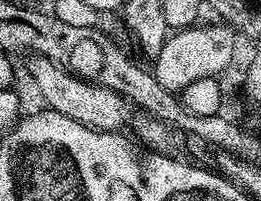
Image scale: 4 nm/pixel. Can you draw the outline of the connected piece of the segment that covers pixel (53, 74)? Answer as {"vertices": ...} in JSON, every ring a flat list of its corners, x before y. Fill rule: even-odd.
{"vertices":[[33,55,30,58,29,75,41,94,46,108,55,113,63,113,63,117,71,117,71,121,79,121,79,125,87,125,96,131,124,132,131,123,131,107,125,98,106,87,88,83,69,72,68,67,60,67,42,55]]}

